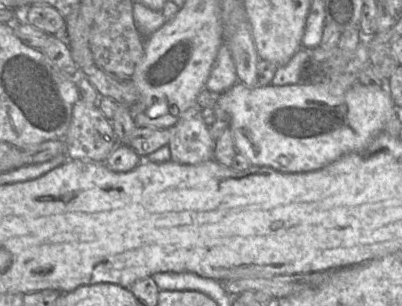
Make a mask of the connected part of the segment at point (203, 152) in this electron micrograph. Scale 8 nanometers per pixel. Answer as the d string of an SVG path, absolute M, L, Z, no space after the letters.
M194 103L171 128L168 145L173 162L195 165L213 159L215 141L204 123L202 109Z

